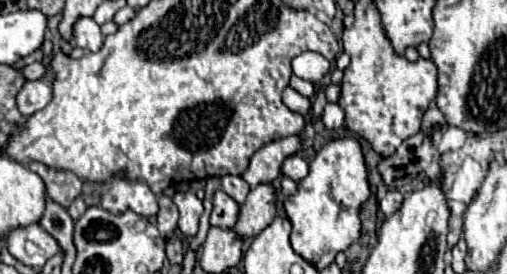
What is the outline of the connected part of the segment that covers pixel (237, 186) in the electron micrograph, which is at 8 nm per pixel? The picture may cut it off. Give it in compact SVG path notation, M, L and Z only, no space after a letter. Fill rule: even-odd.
M224 176L222 178L222 190L232 196L238 204L242 204L250 192L250 186L246 180L242 180L242 176Z

